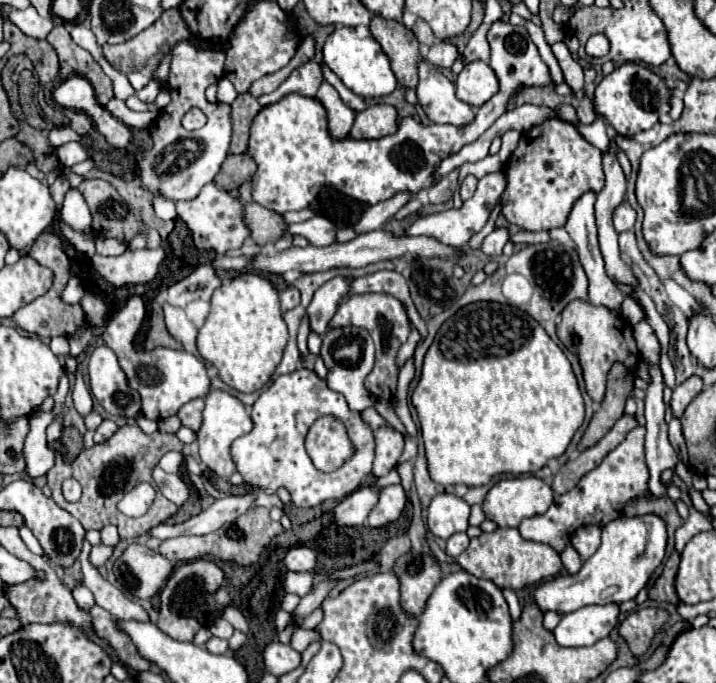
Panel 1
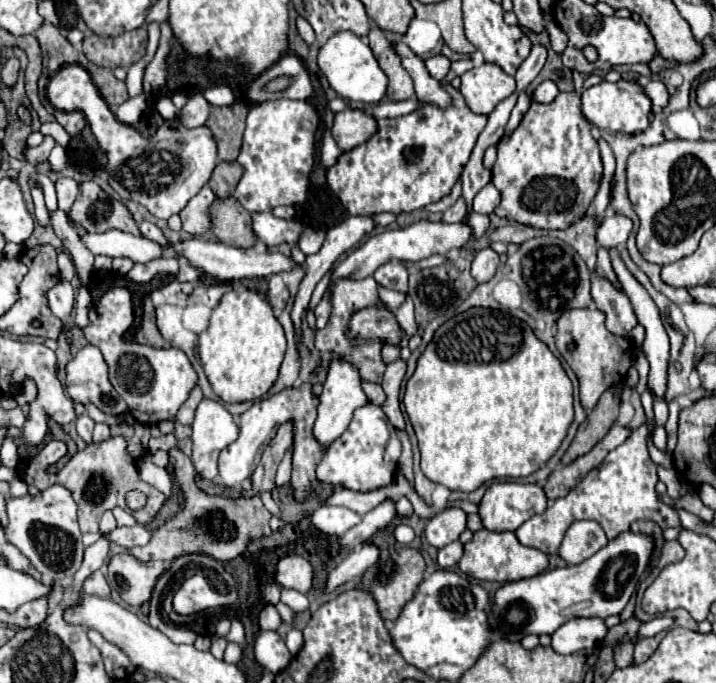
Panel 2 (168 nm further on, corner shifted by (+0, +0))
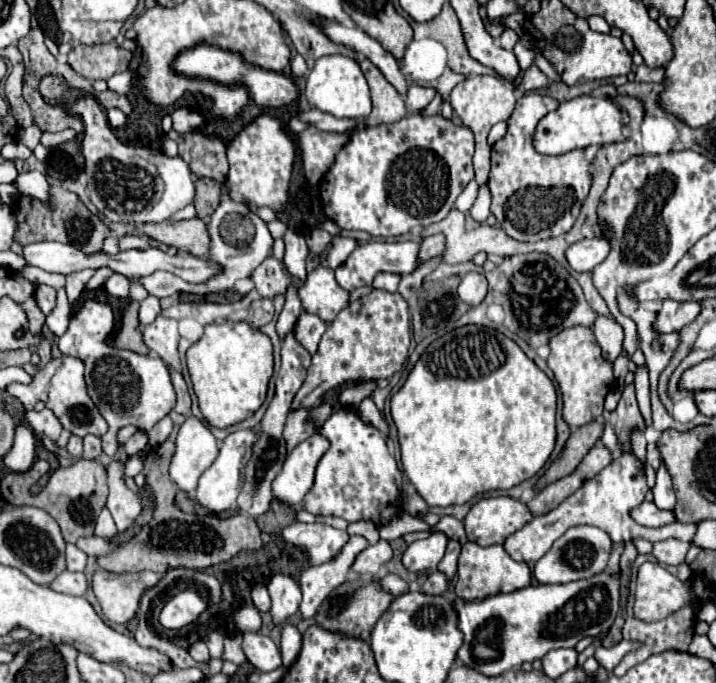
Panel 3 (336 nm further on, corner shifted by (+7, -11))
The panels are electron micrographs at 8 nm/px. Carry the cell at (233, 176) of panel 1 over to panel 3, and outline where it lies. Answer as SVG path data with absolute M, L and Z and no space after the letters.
M197 179L195 181L195 209L197 209L197 217L207 221L207 217L211 217L211 213L217 209L221 201L221 189L219 183L215 183L213 179Z

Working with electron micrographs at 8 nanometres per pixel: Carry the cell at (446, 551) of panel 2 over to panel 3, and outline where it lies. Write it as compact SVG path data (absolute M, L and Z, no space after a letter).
M433 571L421 587L421 593L425 595L443 595L445 591L447 591L447 581L445 581L445 575L439 571Z

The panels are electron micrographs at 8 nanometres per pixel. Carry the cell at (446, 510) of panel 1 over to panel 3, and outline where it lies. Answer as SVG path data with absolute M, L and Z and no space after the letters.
M441 531L431 533L427 539L415 541L405 549L403 559L401 559L403 567L407 571L415 571L415 573L437 569L439 561L445 555L445 547L447 547L445 533L441 533Z

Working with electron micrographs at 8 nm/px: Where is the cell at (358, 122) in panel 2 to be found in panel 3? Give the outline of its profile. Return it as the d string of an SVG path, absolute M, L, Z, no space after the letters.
M307 127L295 139L301 155L301 165L311 187L317 187L325 171L333 165L337 151L349 141L345 133L325 133L315 127Z

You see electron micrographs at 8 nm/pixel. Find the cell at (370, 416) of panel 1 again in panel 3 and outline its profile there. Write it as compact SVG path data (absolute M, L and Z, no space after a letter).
M341 407L335 411L319 429L317 429L327 441L329 449L317 463L315 471L315 485L303 499L303 509L313 515L325 515L325 517L343 517L345 521L373 521L375 525L387 525L399 511L401 511L401 471L397 469L397 463L393 455L387 449L387 443L383 435L369 423L365 423L357 411Z

